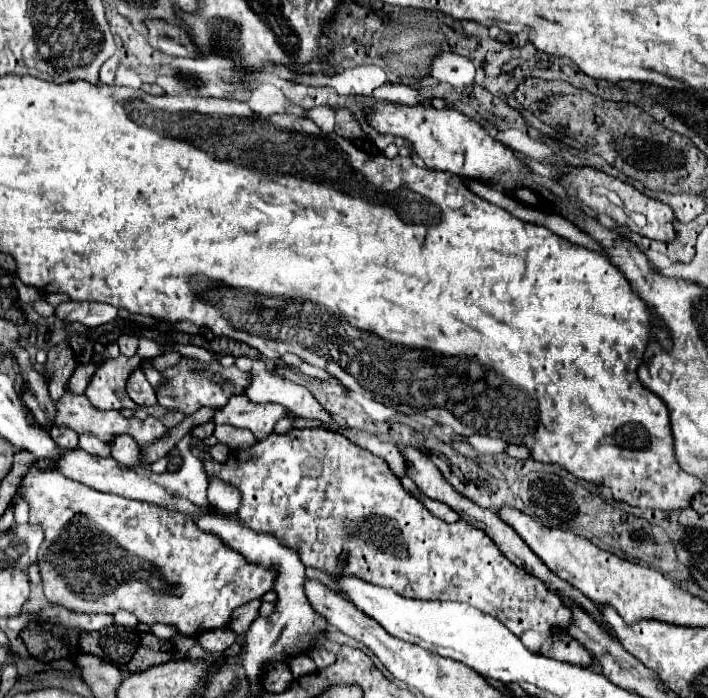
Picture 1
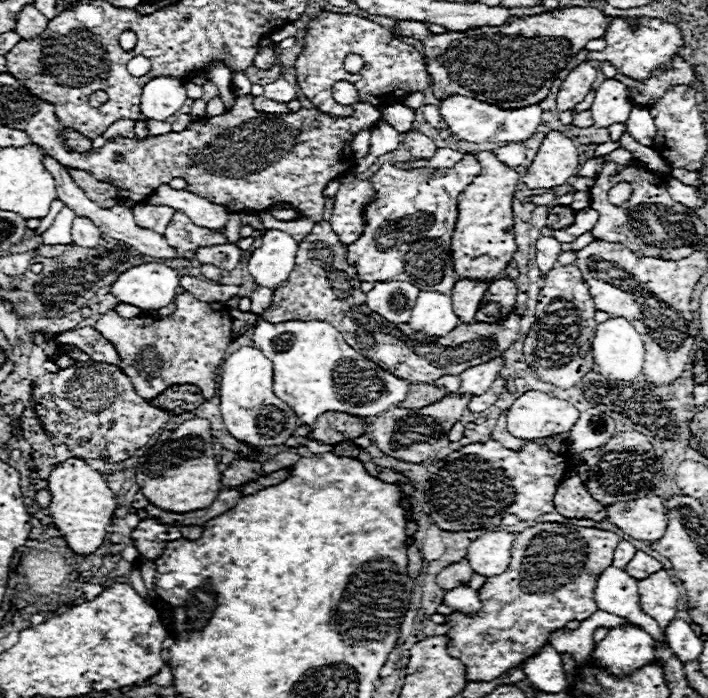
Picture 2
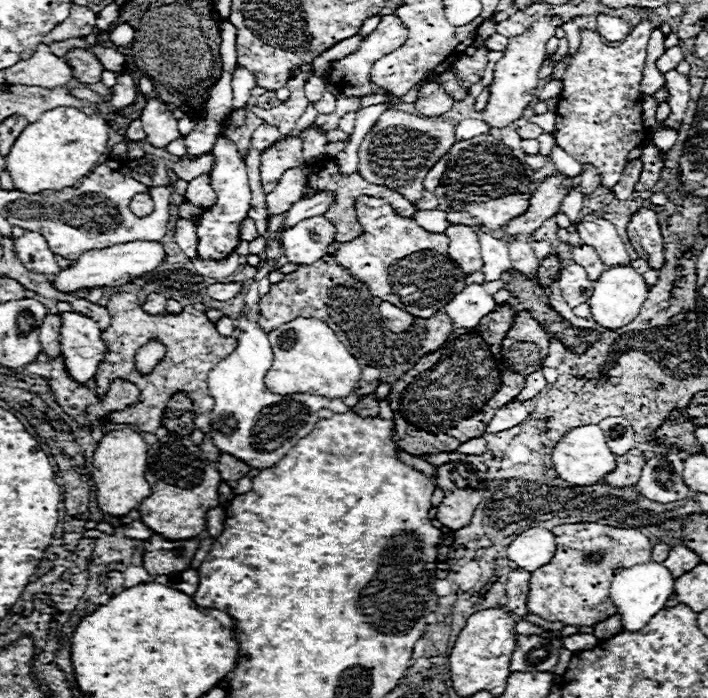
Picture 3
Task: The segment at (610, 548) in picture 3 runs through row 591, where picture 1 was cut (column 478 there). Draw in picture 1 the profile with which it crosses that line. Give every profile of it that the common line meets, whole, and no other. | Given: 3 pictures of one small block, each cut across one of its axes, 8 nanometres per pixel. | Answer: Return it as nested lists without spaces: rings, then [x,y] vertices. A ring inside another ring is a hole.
[[[292,428],[286,434],[272,434],[260,440],[248,450],[230,452],[228,462],[224,464],[216,460],[202,460],[202,464],[208,480],[216,478],[240,490],[242,502],[236,516],[240,516],[248,528],[254,532],[272,532],[282,544],[296,548],[306,566],[332,576],[356,574],[366,582],[392,588],[404,598],[466,602],[506,624],[506,628],[512,630],[528,650],[582,668],[594,666],[592,654],[576,638],[568,636],[572,610],[564,600],[560,600],[560,596],[556,596],[556,592],[548,590],[540,580],[514,566],[482,530],[470,526],[462,518],[452,524],[434,518],[402,488],[400,480],[382,458],[354,446],[342,434],[322,428]],[[342,552],[348,554],[346,566],[338,566]]]

